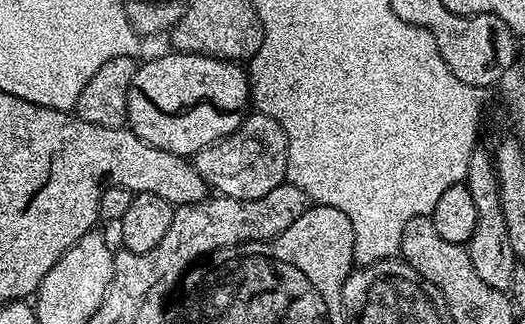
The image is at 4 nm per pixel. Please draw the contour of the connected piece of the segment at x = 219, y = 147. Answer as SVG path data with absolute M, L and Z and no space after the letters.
M251 111L240 120L234 133L196 153L193 164L216 194L233 199L261 199L261 195L269 195L273 187L284 184L287 176L287 136L272 117Z

